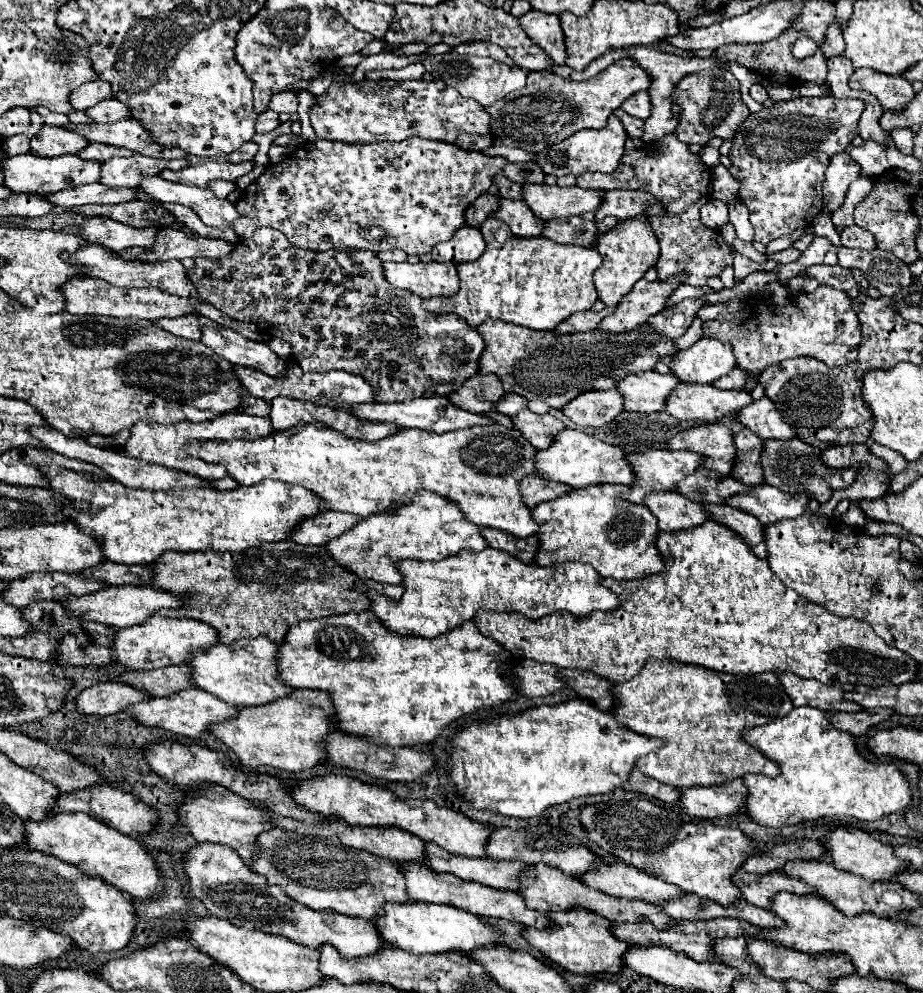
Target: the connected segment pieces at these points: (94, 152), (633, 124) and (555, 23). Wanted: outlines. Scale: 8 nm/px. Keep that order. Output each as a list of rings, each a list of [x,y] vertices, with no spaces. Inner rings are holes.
[[[88,144],[84,150],[80,150],[80,158],[84,160],[96,160],[96,162],[106,162],[114,156],[132,156],[132,150],[118,148],[118,146],[108,146],[108,144]]]
[[[620,108],[620,110],[616,110],[614,114],[620,118],[620,122],[624,124],[624,128],[626,128],[626,132],[628,132],[628,136],[630,136],[630,138],[640,138],[640,134],[642,134],[642,130],[644,130],[644,122],[642,122],[642,120],[638,120],[638,118],[632,118],[632,116],[624,114],[624,110],[622,110],[622,108]]]
[[[530,10],[528,14],[520,16],[520,26],[532,38],[532,42],[536,42],[556,64],[566,62],[564,36],[562,36],[560,20],[556,14]]]

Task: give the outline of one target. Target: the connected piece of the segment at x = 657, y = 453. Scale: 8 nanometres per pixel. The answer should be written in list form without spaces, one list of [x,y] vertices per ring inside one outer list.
[[[646,450],[626,454],[632,472],[636,472],[636,482],[630,486],[628,500],[642,502],[646,494],[660,490],[674,490],[676,482],[684,480],[698,466],[702,466],[704,458],[692,450],[668,452],[668,450]]]

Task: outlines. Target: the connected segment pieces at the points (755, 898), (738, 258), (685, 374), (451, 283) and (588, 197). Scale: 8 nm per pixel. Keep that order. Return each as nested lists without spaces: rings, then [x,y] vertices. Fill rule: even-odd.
[[[782,870],[762,874],[758,878],[758,882],[748,884],[748,886],[742,886],[744,900],[750,902],[750,904],[754,904],[754,906],[760,906],[764,910],[770,910],[772,898],[778,892],[790,892],[790,894],[798,894],[798,896],[816,894],[816,890],[812,890],[812,886],[808,886],[804,880],[786,876]]]
[[[734,252],[735,282],[742,280],[742,278],[746,278],[746,276],[748,276],[748,274],[752,274],[752,272],[756,271],[770,272],[776,267],[777,263],[772,260],[768,260],[764,264],[757,264],[756,262],[752,262],[750,258],[746,258],[746,256],[742,256],[742,254]]]
[[[700,338],[688,350],[680,350],[670,364],[670,372],[680,382],[690,384],[712,384],[720,376],[726,376],[732,368],[736,368],[732,346],[712,338]]]
[[[382,262],[382,268],[386,282],[390,282],[394,288],[410,290],[420,298],[450,296],[456,294],[460,286],[456,266],[452,262]]]
[[[524,184],[524,202],[540,218],[568,218],[596,210],[602,202],[600,190],[582,190],[578,186],[560,188],[548,184]]]

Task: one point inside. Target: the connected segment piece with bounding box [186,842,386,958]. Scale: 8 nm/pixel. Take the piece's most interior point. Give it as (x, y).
(229, 889)

